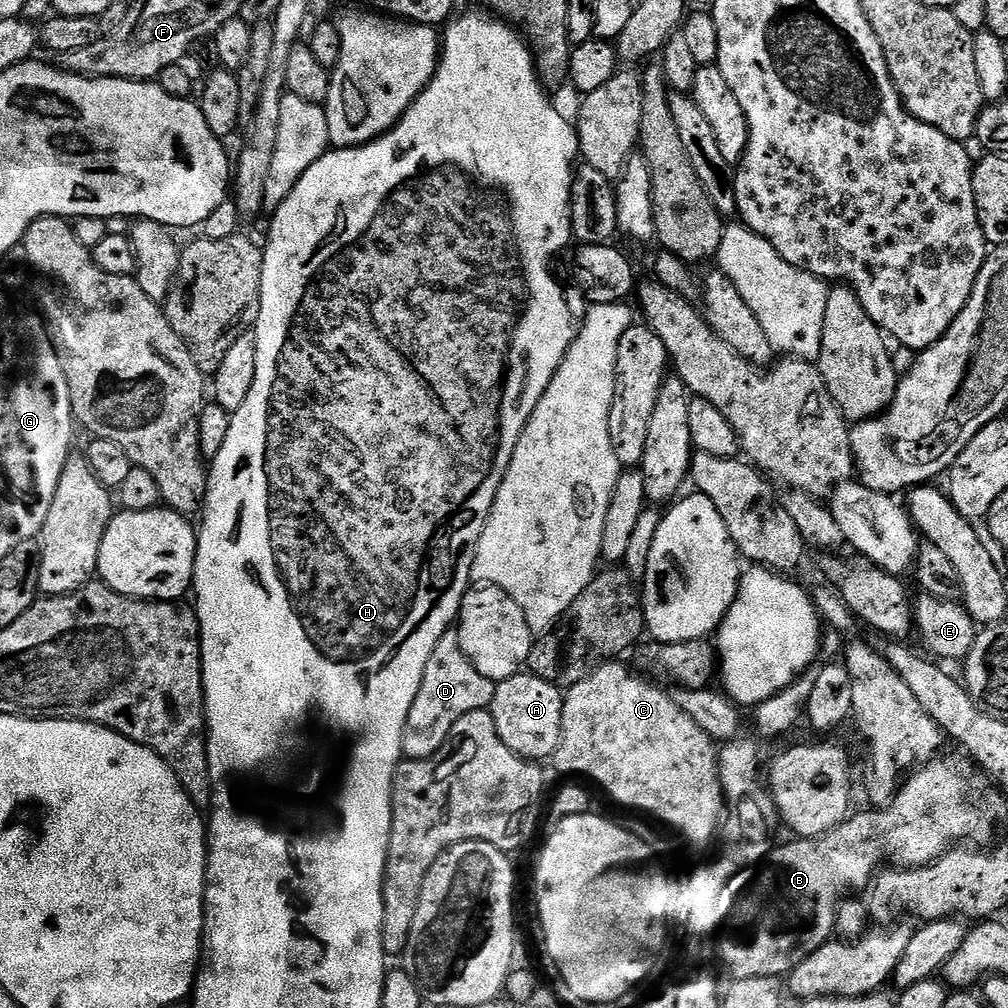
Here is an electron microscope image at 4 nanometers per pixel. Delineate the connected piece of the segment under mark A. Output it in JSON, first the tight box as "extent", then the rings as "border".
{"extent":[491,674,564,761],"border":[[[531,674],[511,676],[497,683],[491,714],[498,726],[498,738],[524,760],[547,761],[558,750],[562,738],[564,692],[556,685]]]}

